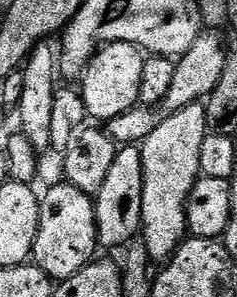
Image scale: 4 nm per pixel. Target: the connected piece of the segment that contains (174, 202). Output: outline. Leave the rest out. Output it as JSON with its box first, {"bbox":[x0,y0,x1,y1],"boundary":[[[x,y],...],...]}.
{"bbox":[140,104,209,261],"boundary":[[[187,104],[178,112],[168,113],[140,141],[143,188],[141,190],[141,231],[143,245],[150,261],[168,261],[177,245],[186,239],[185,202],[189,191],[202,175],[200,147],[207,135],[209,123],[205,117],[205,105]]]}

